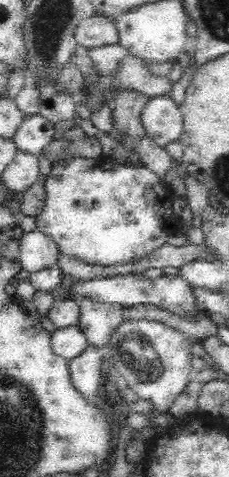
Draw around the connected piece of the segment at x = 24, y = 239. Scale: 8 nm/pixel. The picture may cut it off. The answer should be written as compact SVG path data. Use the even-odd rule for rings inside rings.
M38 229L23 233L19 240L17 261L24 271L36 273L60 261L59 247L46 232Z

